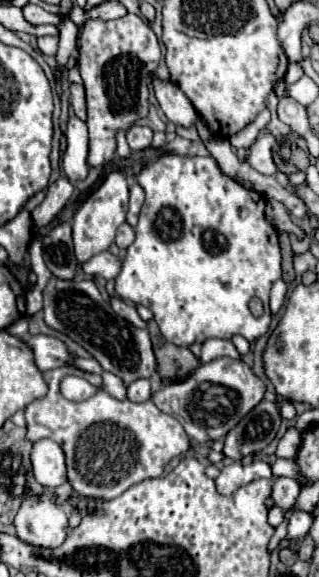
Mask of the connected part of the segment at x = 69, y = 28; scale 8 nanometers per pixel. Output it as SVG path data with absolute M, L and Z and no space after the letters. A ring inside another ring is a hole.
M67 18L63 20L61 24L57 24L59 30L61 30L61 36L59 36L59 52L55 56L55 60L65 66L67 64L67 58L73 54L75 50L75 40L77 40L77 26Z

